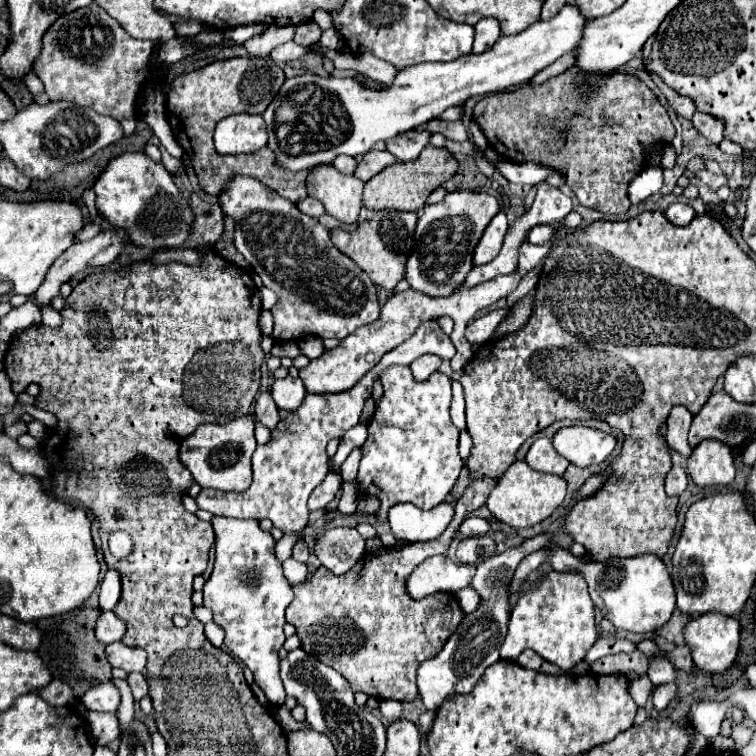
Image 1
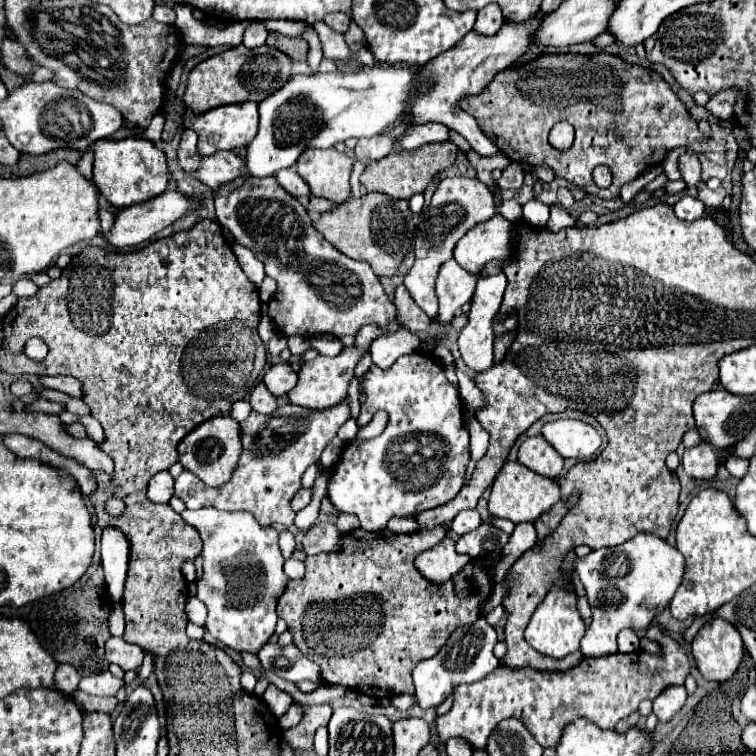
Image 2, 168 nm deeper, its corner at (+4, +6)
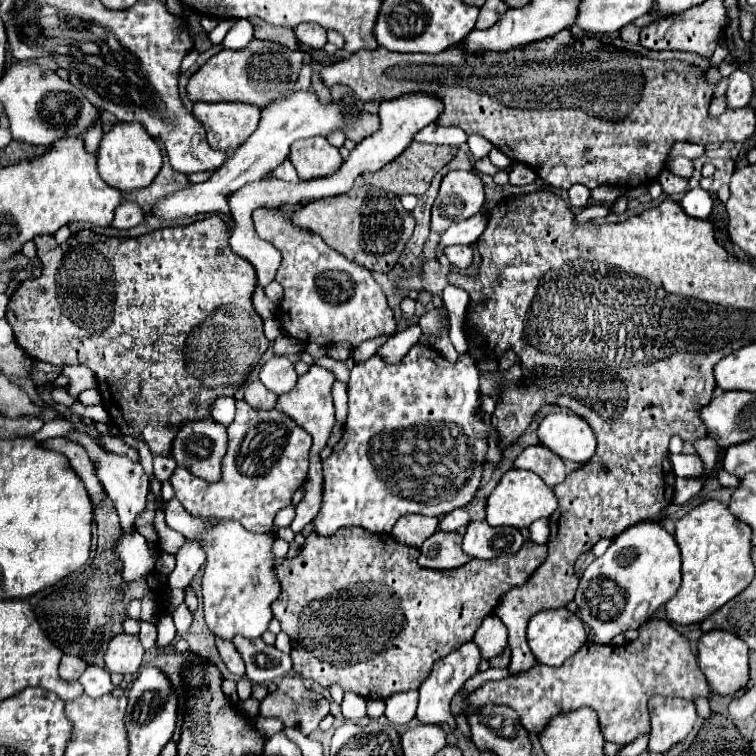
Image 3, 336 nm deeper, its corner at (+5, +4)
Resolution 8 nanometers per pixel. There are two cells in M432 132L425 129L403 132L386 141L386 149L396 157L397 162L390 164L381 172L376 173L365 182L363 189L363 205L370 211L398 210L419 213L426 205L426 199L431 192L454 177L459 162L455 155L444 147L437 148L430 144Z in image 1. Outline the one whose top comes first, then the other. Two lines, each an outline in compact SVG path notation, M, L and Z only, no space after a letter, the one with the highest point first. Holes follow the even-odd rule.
M421 128L403 132L386 141L386 149L396 157L397 161L411 162L420 156L422 149L430 143L431 136L430 130Z
M428 143L416 160L394 162L365 182L363 205L370 211L387 209L414 211L418 214L425 207L426 199L431 192L454 177L458 170L458 164L455 155L450 154L445 147L437 148Z

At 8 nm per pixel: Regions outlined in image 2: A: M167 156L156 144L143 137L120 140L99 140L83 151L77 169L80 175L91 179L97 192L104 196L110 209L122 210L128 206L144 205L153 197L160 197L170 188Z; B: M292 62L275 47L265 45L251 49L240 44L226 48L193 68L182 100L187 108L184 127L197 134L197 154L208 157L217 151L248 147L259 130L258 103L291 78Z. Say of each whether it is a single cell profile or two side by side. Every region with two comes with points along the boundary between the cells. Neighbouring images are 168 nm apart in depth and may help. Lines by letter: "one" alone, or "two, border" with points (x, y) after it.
A: two, border (92, 148), (92, 164), (91, 179)
B: two, border (257, 103), (246, 100), (239, 103), (219, 105), (199, 114), (187, 112)

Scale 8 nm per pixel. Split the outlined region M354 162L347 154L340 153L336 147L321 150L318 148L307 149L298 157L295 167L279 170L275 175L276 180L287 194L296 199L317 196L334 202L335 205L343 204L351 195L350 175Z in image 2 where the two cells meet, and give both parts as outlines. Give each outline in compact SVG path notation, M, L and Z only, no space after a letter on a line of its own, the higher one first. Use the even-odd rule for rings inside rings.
M336 147L307 149L298 157L295 169L308 183L311 195L343 204L351 195L350 175L354 162Z
M295 167L279 170L275 177L278 184L286 190L287 194L294 198L300 199L300 197L308 197L311 195L308 183L299 176Z

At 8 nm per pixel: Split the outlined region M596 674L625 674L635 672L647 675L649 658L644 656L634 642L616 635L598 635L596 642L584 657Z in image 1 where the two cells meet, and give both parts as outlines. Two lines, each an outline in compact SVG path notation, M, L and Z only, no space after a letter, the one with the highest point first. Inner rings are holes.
M598 635L596 642L584 657L585 663L592 665L595 660L613 654L632 653L637 650L637 645L626 638L616 635Z
M640 650L632 653L619 653L595 660L590 665L591 671L596 674L625 674L635 672L639 676L647 675L649 658Z

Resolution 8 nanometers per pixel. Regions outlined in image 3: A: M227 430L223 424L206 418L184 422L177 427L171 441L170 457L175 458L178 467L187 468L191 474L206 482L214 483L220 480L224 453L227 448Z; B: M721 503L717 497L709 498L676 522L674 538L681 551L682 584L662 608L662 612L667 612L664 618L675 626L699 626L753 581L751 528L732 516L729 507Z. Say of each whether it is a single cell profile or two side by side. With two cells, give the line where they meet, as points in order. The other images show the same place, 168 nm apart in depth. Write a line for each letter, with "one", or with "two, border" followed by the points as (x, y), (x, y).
A: one
B: one

